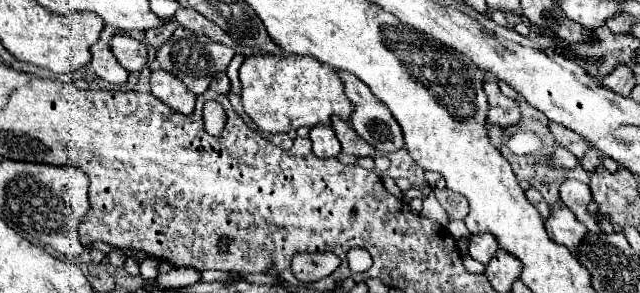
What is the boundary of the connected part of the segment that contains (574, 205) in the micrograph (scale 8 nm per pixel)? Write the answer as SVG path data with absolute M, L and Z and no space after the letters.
M565 180L559 188L559 196L561 196L561 202L577 216L579 222L583 222L583 226L593 232L593 234L601 234L595 218L587 212L587 204L591 200L591 194L589 194L589 186L579 182L579 180Z

